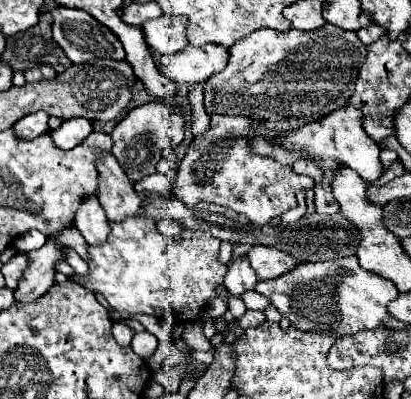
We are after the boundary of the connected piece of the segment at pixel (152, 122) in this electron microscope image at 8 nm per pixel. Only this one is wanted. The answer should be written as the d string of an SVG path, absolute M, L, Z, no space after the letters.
M152 101L132 109L112 131L112 155L118 159L120 167L132 183L142 181L146 175L156 171L158 161L162 159L162 147L174 149L184 139L184 117L170 109L162 101Z

